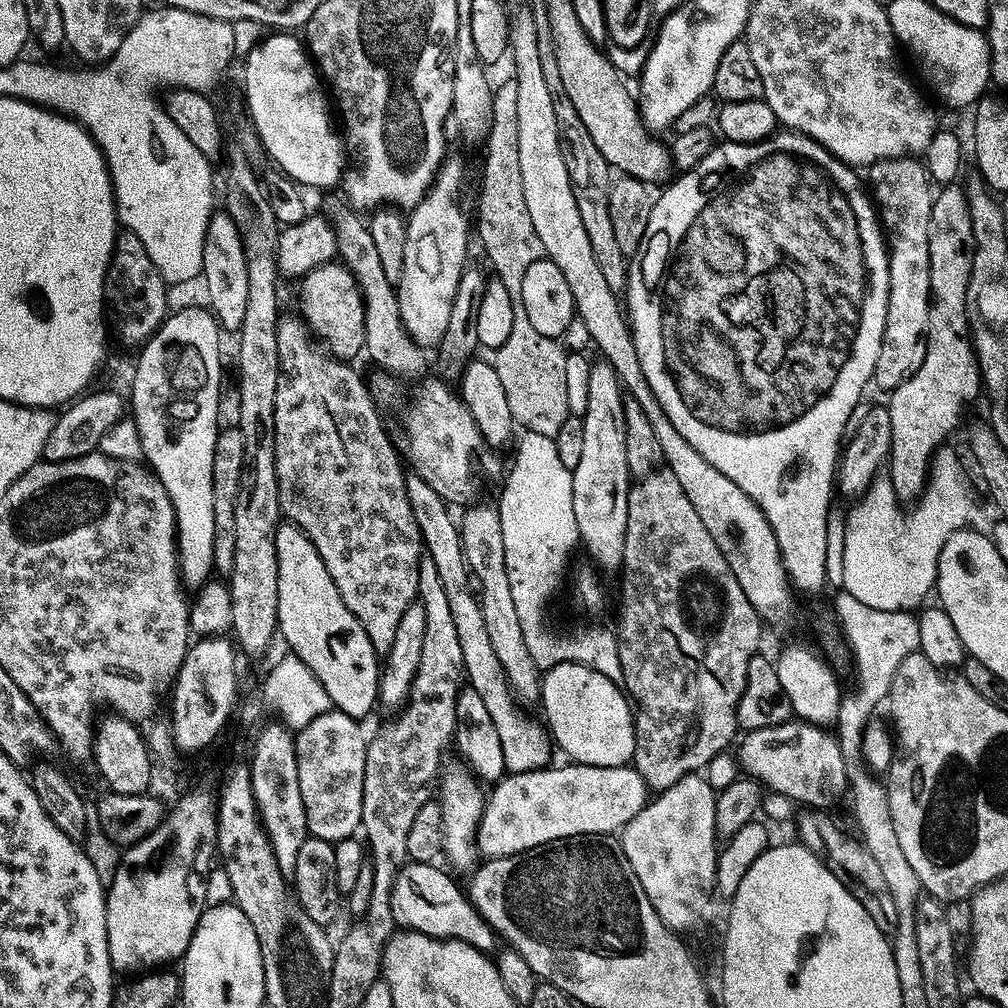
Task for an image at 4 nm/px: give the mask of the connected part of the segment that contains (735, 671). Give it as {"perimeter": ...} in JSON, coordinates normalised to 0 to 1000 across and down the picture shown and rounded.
{"perimeter":[[[662,462],[656,463],[654,466],[646,468],[644,472],[638,473],[634,478],[628,479],[623,485],[623,513],[621,514],[621,538],[619,539],[619,559],[617,561],[617,572],[619,576],[615,579],[615,612],[611,615],[609,626],[611,628],[611,636],[613,637],[613,653],[617,657],[617,669],[619,677],[617,680],[618,686],[625,691],[626,697],[629,699],[629,717],[631,719],[631,739],[629,740],[629,748],[626,752],[626,757],[633,764],[633,768],[637,768],[637,772],[643,778],[644,783],[648,787],[654,788],[660,786],[665,780],[669,780],[669,776],[673,776],[678,770],[693,767],[694,762],[698,762],[726,733],[731,733],[732,719],[730,712],[730,701],[733,699],[733,694],[737,690],[737,685],[741,677],[741,661],[744,660],[744,655],[754,643],[754,619],[756,620],[756,612],[751,607],[749,601],[740,593],[740,589],[736,585],[736,581],[732,577],[732,573],[728,573],[728,569],[724,565],[721,554],[716,550],[716,546],[708,538],[708,534],[704,530],[704,526],[700,526],[700,522],[696,522],[696,514],[692,514],[692,506],[688,506],[688,502],[685,498],[685,494],[681,490],[681,486],[677,486],[677,478],[673,478],[673,474],[669,474],[667,467]]]}

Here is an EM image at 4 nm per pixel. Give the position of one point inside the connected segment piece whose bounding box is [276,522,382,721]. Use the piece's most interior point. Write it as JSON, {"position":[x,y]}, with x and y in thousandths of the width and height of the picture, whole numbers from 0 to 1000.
{"position":[310,614]}

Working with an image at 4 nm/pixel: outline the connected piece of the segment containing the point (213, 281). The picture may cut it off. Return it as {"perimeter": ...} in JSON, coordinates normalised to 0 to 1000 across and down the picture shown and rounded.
{"perimeter":[[[218,208],[211,211],[205,222],[203,244],[201,246],[202,286],[206,289],[205,305],[215,321],[223,330],[237,330],[240,315],[244,315],[244,288],[246,287],[246,273],[244,272],[243,249],[240,248],[239,234],[235,224],[225,210]]]}

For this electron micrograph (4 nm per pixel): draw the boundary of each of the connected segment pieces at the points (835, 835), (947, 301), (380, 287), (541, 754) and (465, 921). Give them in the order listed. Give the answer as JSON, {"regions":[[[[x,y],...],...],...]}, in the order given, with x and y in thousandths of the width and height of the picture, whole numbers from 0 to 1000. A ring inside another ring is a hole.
{"regions":[[[[817,804],[795,805],[792,810],[793,836],[805,843],[845,884],[847,891],[855,895],[855,903],[867,911],[867,919],[871,919],[871,923],[885,927],[891,919],[891,906],[874,860],[867,855],[858,837],[849,831],[844,833],[821,809]]],[[[949,185],[934,186],[932,189],[928,191],[925,199],[925,211],[923,212],[923,224],[921,225],[921,231],[923,232],[923,288],[925,289],[925,300],[921,304],[921,328],[917,330],[917,354],[915,355],[915,363],[911,363],[911,367],[902,377],[895,379],[895,383],[891,383],[883,390],[882,397],[885,398],[880,398],[879,401],[883,411],[884,426],[886,428],[883,455],[879,460],[879,464],[880,466],[882,464],[882,468],[879,468],[879,470],[889,487],[889,495],[894,498],[908,498],[912,496],[914,490],[917,489],[917,481],[921,478],[921,470],[925,463],[925,457],[929,449],[933,447],[935,441],[939,438],[937,436],[951,423],[952,416],[956,413],[956,404],[958,404],[968,392],[973,392],[974,389],[972,364],[968,362],[968,346],[964,343],[964,334],[960,328],[960,309],[958,308],[958,292],[960,291],[962,272],[966,264],[966,224],[962,218],[960,190],[957,189],[957,188],[954,188],[948,186]]],[[[329,190],[322,193],[324,195],[317,208],[332,231],[336,257],[357,285],[357,294],[361,298],[361,349],[376,366],[388,369],[394,375],[413,372],[416,374],[416,369],[421,365],[422,346],[401,326],[392,285],[379,268],[366,223],[361,218],[359,220],[356,215],[358,213],[338,193],[331,193],[333,192]]],[[[407,470],[402,476],[404,496],[416,523],[418,537],[424,551],[431,554],[431,560],[437,567],[437,575],[440,578],[442,593],[446,593],[446,609],[450,613],[450,622],[454,625],[454,638],[458,641],[458,657],[463,676],[467,684],[477,689],[486,712],[490,712],[494,732],[498,735],[501,763],[509,767],[528,766],[531,762],[545,761],[549,757],[550,735],[543,721],[535,713],[523,714],[520,711],[521,703],[506,689],[504,674],[498,665],[498,657],[494,657],[494,649],[490,649],[490,640],[486,638],[486,628],[482,625],[482,613],[478,613],[473,588],[469,584],[468,587],[466,585],[468,575],[457,544],[455,523],[444,508],[446,504],[443,497],[423,481],[417,472]]],[[[402,856],[393,866],[393,874],[387,887],[389,910],[398,922],[418,925],[436,933],[457,933],[484,946],[494,936],[488,920],[474,907],[474,903],[464,894],[461,882],[456,881],[432,856]]]]}

